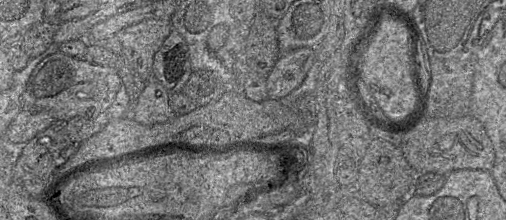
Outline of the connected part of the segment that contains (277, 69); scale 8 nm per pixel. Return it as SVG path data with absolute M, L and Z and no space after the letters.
M302 47L281 53L267 75L269 98L281 99L298 88L316 61L316 50Z

